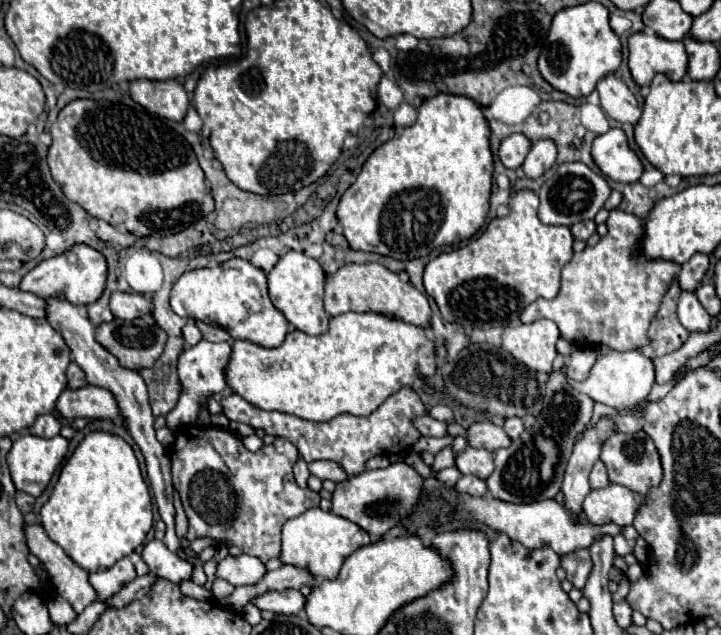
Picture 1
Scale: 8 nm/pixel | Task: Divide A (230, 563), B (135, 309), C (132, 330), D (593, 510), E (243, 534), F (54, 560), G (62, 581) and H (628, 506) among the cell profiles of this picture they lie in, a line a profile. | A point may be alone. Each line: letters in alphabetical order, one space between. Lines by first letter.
A
B
C
D H
E
F G

